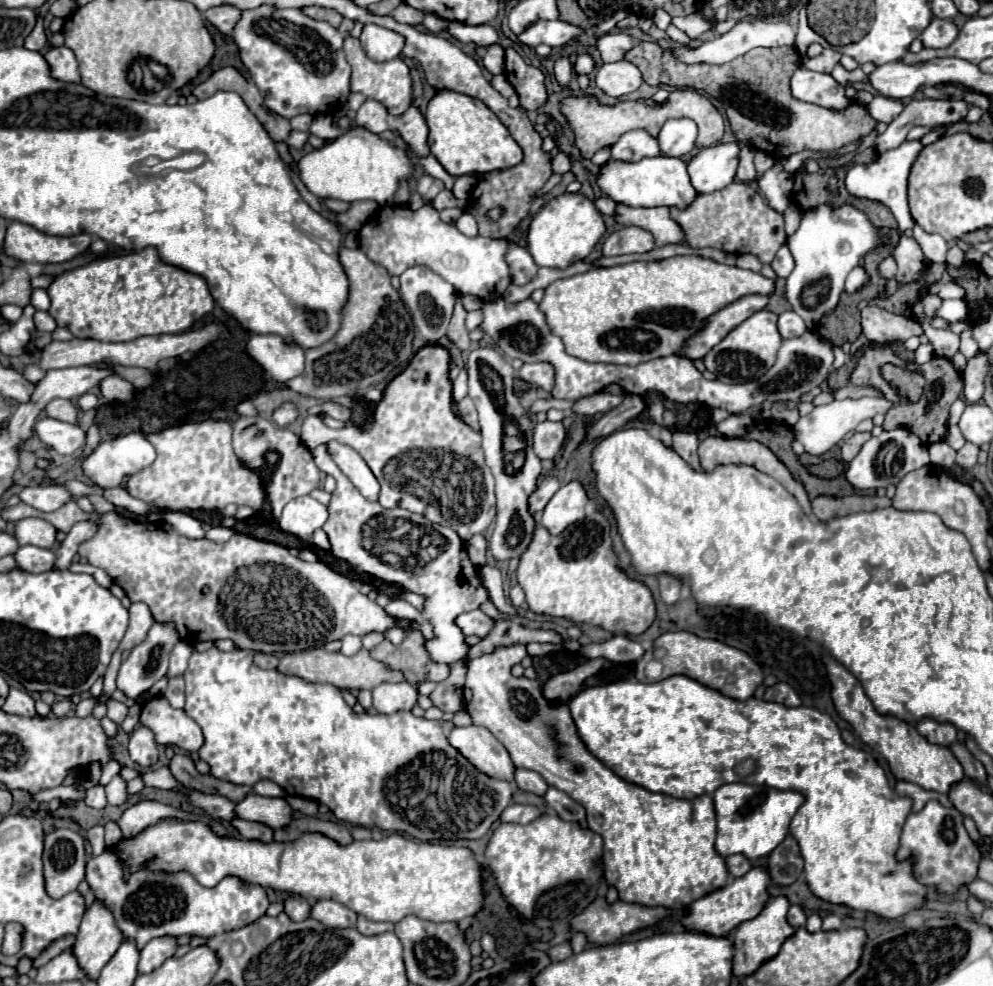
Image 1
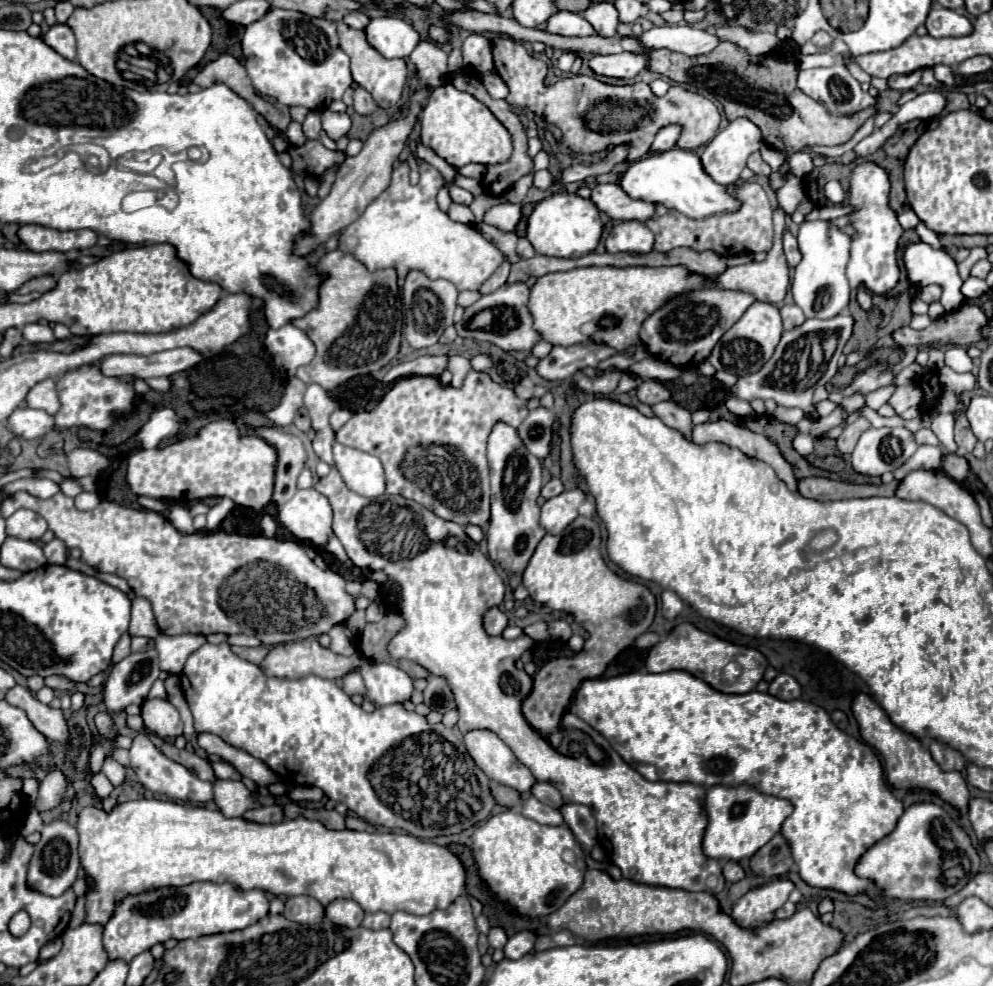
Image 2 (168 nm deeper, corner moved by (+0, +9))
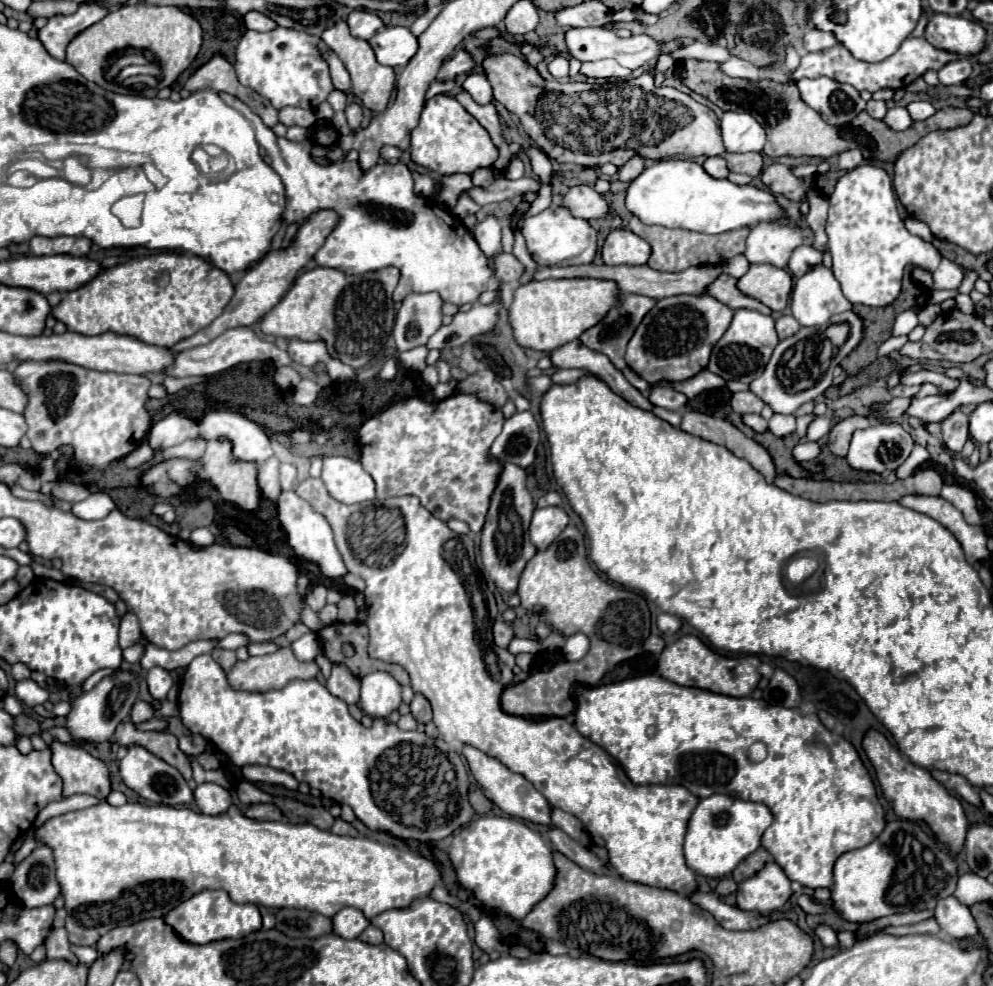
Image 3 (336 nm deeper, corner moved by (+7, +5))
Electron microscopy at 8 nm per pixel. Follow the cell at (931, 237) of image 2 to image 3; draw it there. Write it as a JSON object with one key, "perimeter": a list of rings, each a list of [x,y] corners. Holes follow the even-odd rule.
{"perimeter":[[[873,164],[857,166],[839,178],[835,192],[829,196],[829,218],[827,218],[825,232],[829,238],[829,250],[833,254],[833,274],[839,280],[841,290],[851,304],[887,306],[901,292],[901,278],[907,264],[923,266],[933,272],[943,260],[943,256],[931,242],[907,232],[903,220],[897,214],[891,178],[883,168]]]}

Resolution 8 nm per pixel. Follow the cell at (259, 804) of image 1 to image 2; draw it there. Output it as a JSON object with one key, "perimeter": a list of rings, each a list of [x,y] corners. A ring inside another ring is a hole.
{"perimeter":[[[234,780],[214,782],[214,802],[226,818],[238,818],[246,810],[260,806],[258,802],[254,802],[248,788],[242,782],[234,782]]]}

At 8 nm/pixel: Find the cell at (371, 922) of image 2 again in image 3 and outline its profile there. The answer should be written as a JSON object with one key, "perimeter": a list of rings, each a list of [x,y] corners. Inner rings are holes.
{"perimeter":[[[369,924],[369,926],[359,934],[359,940],[369,942],[369,944],[381,944],[381,942],[383,942],[383,932],[381,932],[377,926]]]}

